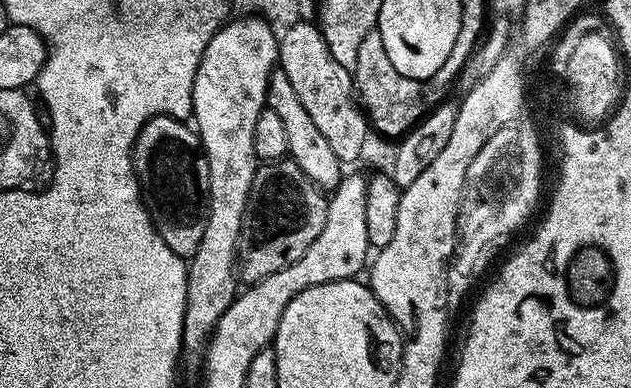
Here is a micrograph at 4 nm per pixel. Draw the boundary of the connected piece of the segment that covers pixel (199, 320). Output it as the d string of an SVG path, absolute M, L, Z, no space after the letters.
M261 17L231 18L208 41L208 49L204 49L196 69L192 123L202 140L210 170L210 216L208 225L204 225L204 237L200 237L200 249L188 259L182 330L182 349L187 356L205 352L216 323L240 291L236 274L238 238L252 181L260 166L254 155L252 133L256 133L256 117L266 107L268 81L278 62L278 41L275 28Z

